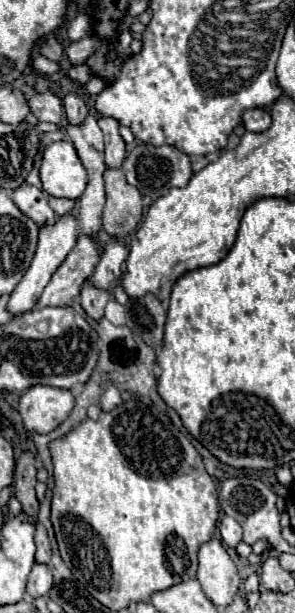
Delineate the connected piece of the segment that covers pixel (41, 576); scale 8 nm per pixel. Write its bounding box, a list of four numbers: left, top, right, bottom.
[26,563,52,597]

